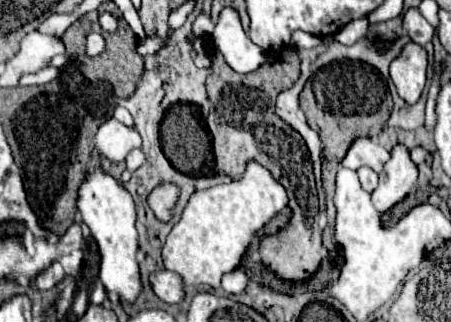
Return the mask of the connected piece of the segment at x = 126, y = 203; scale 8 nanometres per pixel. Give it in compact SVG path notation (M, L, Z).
M100 168L86 176L78 192L78 210L82 214L82 222L90 228L92 238L98 244L100 252L100 282L108 294L120 298L124 302L134 302L142 292L140 266L136 262L138 252L138 232L136 232L136 208L132 196L108 174Z

